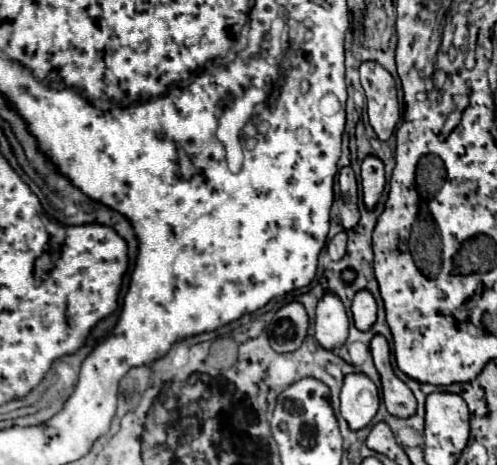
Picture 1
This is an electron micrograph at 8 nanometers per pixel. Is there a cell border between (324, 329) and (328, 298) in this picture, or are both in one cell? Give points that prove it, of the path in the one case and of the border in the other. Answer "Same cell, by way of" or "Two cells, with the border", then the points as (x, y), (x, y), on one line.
Same cell, by way of (334, 319)

